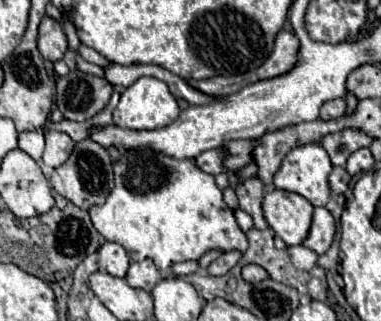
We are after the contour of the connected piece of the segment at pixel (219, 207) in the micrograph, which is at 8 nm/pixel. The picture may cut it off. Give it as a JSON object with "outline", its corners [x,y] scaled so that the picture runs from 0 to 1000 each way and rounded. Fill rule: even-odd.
{"outline":[[[344,461],[297,511],[302,586],[276,636],[239,642],[234,673],[249,717],[291,754],[318,760],[339,804],[370,816],[396,804],[417,841],[459,816],[522,810],[543,779],[648,779],[648,741],[591,636],[564,555],[512,517],[512,492],[465,498],[391,461]]]}

